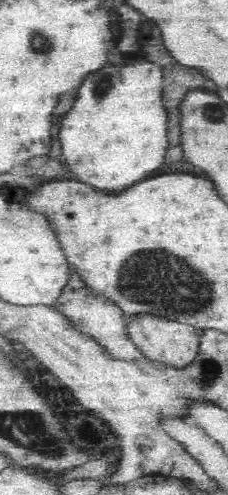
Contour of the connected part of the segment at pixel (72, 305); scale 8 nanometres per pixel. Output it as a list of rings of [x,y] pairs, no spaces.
[[[70,267],[69,279],[54,306],[56,306],[58,312],[69,320],[74,330],[90,335],[94,342],[101,346],[103,351],[114,360],[134,362],[134,360],[150,359],[146,358],[146,355],[140,352],[134,341],[130,339],[128,316],[118,306],[118,303],[110,297],[106,297],[104,293],[88,287],[88,284],[86,284],[86,281],[82,281],[82,277],[76,269]]]

